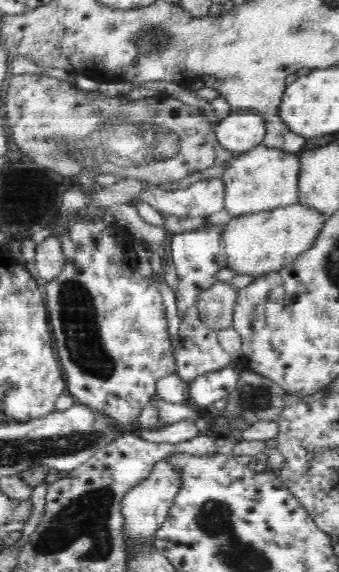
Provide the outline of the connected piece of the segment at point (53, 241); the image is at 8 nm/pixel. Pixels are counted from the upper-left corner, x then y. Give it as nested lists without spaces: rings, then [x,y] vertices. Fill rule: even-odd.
[[[58,236],[46,238],[36,248],[35,268],[46,282],[56,280],[66,268],[66,255]]]

